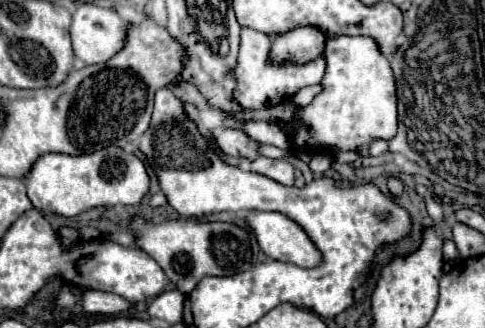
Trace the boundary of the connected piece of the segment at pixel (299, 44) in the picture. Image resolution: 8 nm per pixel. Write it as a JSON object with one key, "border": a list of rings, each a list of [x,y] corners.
{"border":[[[315,27],[293,29],[293,31],[273,39],[273,43],[271,43],[271,65],[273,67],[283,67],[287,63],[307,63],[307,59],[317,59],[323,53],[325,43],[327,43],[325,35]]]}

